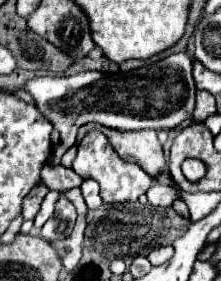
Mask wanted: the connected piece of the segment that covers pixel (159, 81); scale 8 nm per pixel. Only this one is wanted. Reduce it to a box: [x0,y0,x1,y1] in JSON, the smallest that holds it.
[24,51,196,165]

